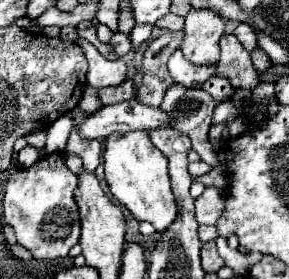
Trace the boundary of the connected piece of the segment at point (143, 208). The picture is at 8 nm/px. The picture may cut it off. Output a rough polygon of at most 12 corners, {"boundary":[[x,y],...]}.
{"boundary":[[148,132],[110,134],[106,182],[136,220],[178,218],[166,156]]}

